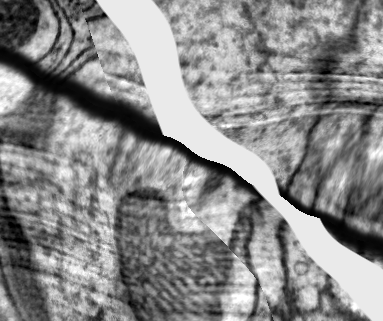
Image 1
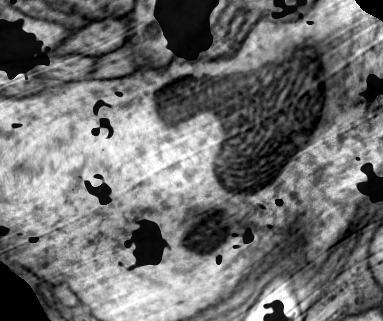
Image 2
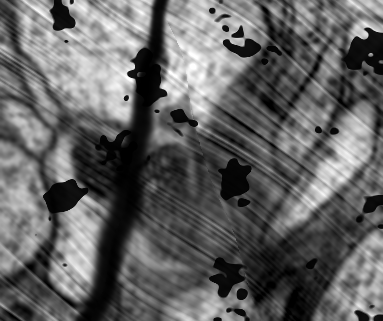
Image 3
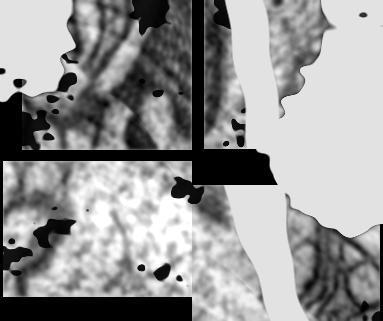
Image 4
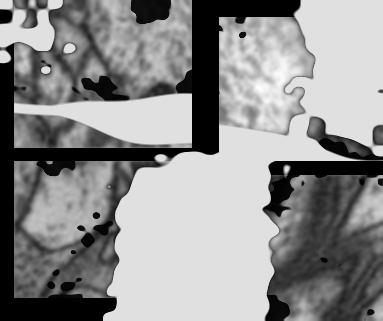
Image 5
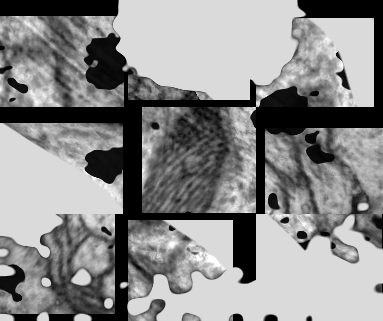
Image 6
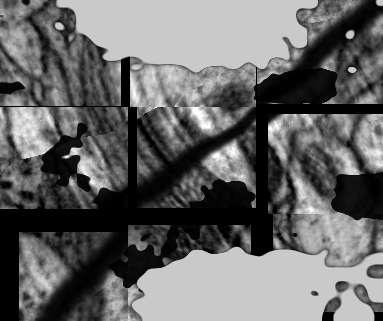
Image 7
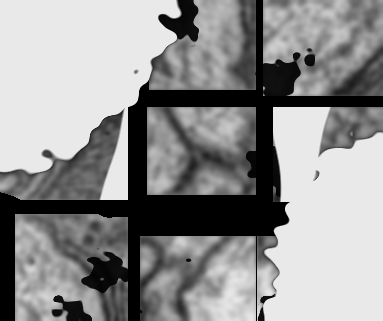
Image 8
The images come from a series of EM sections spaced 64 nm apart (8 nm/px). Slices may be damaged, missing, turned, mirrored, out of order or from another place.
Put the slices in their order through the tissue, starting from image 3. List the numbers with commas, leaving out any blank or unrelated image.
3, 7, 5, 2, 4, 1, 8, 6

